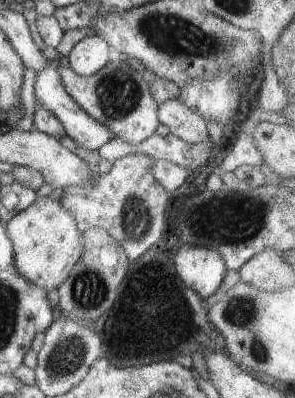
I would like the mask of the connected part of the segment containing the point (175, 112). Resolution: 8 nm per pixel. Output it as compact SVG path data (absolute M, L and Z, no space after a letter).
M166 100L158 105L161 124L169 128L169 134L188 145L196 145L210 138L206 120L181 100Z

